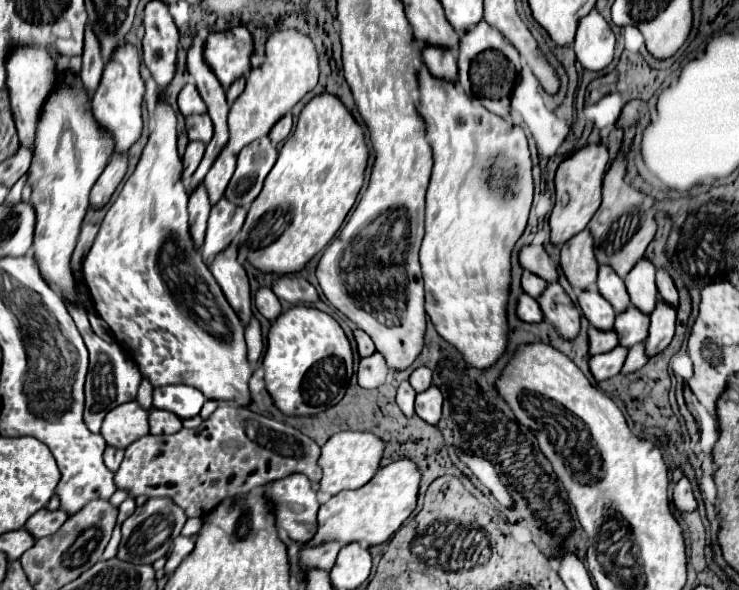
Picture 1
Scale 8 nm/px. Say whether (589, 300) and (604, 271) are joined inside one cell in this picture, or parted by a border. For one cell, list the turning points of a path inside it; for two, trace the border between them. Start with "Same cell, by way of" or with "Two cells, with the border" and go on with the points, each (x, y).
Two cells, with the border (595, 288), (598, 289), (599, 294), (603, 295), (603, 298), (607, 299), (607, 302), (611, 303), (616, 314)

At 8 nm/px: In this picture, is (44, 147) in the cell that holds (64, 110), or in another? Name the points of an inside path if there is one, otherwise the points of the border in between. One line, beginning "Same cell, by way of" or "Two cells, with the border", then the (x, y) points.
Same cell, by way of (55, 128)

